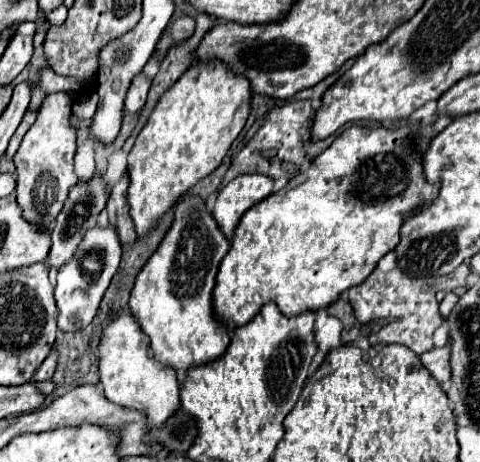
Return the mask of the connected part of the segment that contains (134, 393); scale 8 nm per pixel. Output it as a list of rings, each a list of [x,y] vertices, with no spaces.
[[[119,313],[119,317],[109,323],[109,327],[103,331],[99,349],[101,385],[105,389],[105,397],[111,403],[145,413],[147,427],[161,427],[175,411],[179,411],[181,401],[177,375],[173,369],[163,367],[153,359],[149,337],[145,337],[131,313]]]

